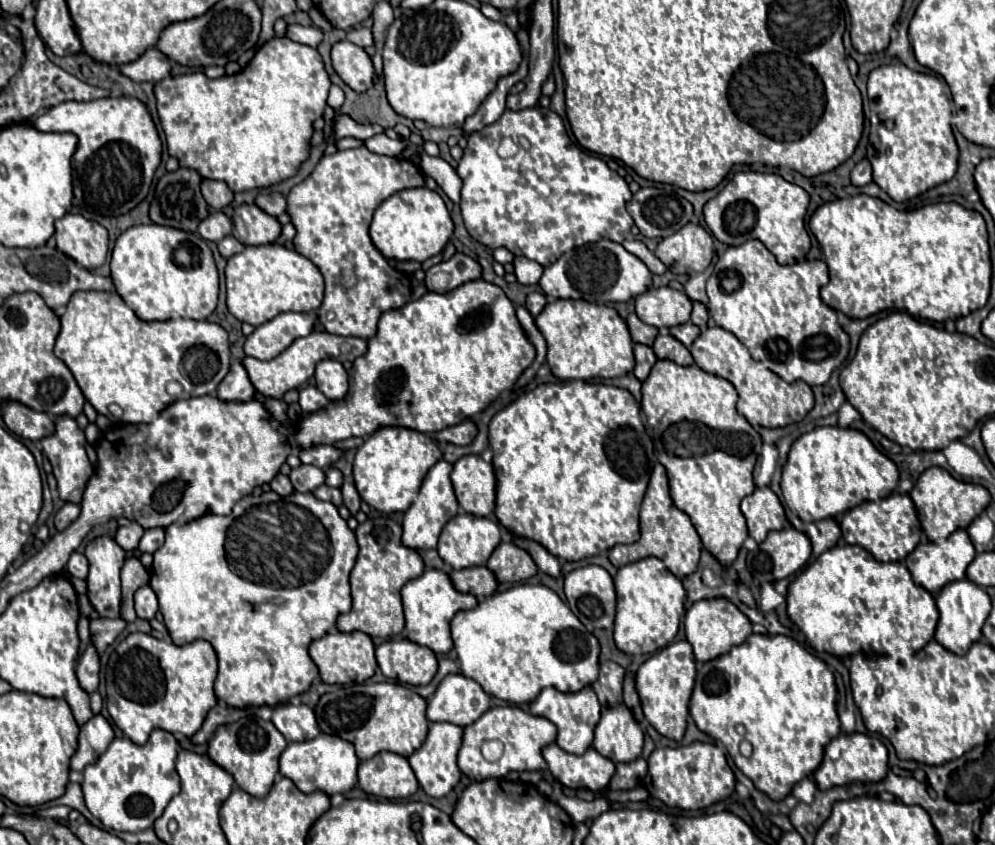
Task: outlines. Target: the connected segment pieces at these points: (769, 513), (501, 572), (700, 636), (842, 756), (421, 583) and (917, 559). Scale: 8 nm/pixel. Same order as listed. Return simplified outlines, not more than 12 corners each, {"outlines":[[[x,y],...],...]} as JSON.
{"outlines":[[[769,488],[741,502],[749,536],[763,542],[785,522],[783,506]],[[501,542],[487,568],[499,582],[521,582],[537,572],[529,552]],[[727,598],[699,600],[685,614],[695,658],[743,644],[749,618]],[[841,732],[813,778],[819,790],[879,782],[887,748],[879,738]],[[429,568],[401,588],[407,638],[447,654],[477,598]],[[965,530],[921,542],[907,558],[915,584],[933,596],[963,580],[975,558]]]}

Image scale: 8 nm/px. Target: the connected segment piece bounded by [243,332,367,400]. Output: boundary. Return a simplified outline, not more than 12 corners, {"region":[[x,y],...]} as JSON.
{"region":[[311,332],[273,360],[245,358],[255,390],[273,400],[305,384],[323,358],[353,362],[363,338]]}

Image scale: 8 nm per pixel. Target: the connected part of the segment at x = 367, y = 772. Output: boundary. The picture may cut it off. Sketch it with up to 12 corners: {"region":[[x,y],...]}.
{"region":[[379,752],[359,764],[359,786],[377,798],[415,794],[405,756]]}

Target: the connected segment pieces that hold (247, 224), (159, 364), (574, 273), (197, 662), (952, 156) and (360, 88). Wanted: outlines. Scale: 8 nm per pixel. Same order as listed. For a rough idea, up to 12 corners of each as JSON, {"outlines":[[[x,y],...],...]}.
{"outlines":[[[257,204],[233,210],[233,236],[273,244],[281,224]],[[75,292],[55,356],[99,414],[153,420],[213,394],[229,334]],[[599,240],[549,264],[553,298],[627,302],[651,272],[621,244]],[[133,632],[107,662],[107,710],[135,744],[193,736],[217,654]],[[901,62],[869,74],[867,158],[903,202],[955,176],[951,102]],[[361,46],[331,48],[339,78],[355,92],[373,86],[373,62]]]}

